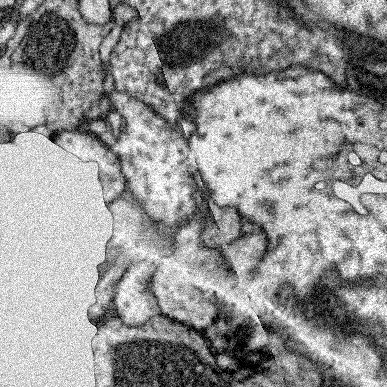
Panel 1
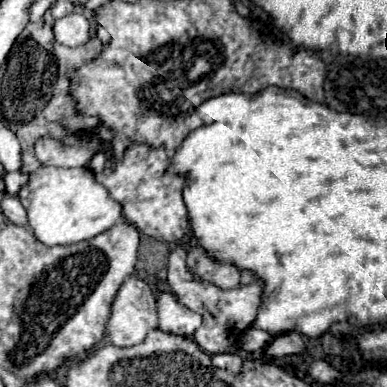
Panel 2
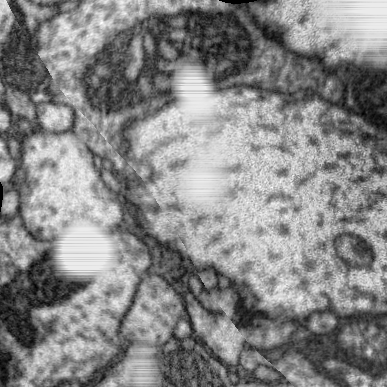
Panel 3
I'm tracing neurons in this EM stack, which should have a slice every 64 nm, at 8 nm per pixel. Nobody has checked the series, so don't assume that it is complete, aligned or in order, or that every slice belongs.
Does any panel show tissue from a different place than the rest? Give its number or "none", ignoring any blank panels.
none

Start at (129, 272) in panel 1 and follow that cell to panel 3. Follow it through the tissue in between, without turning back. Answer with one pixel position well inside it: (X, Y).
(159, 307)

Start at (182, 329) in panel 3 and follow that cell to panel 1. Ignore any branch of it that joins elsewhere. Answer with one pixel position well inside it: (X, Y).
(180, 300)

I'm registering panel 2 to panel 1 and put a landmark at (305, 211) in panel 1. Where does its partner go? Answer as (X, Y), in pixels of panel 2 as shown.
(311, 249)

